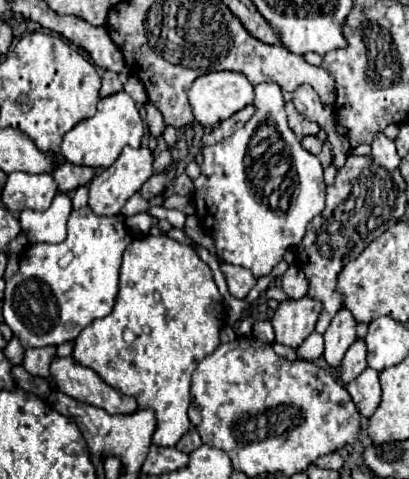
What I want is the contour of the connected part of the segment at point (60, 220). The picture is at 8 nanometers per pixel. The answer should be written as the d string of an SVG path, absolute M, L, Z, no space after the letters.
M57 193L47 211L21 211L21 233L29 243L61 243L65 239L65 225L71 213L71 197Z

